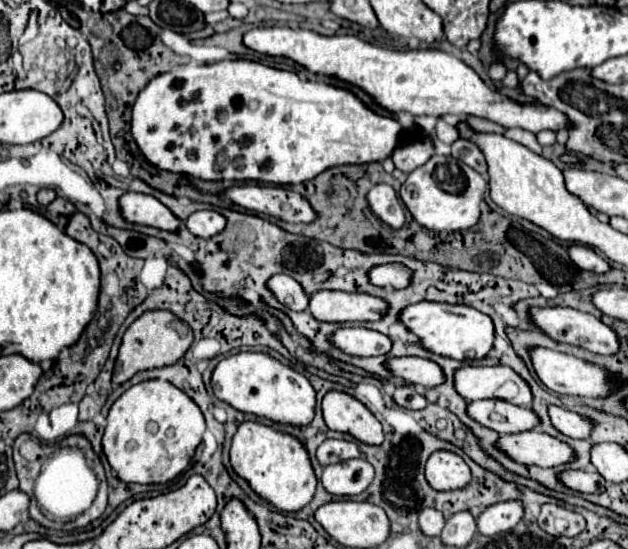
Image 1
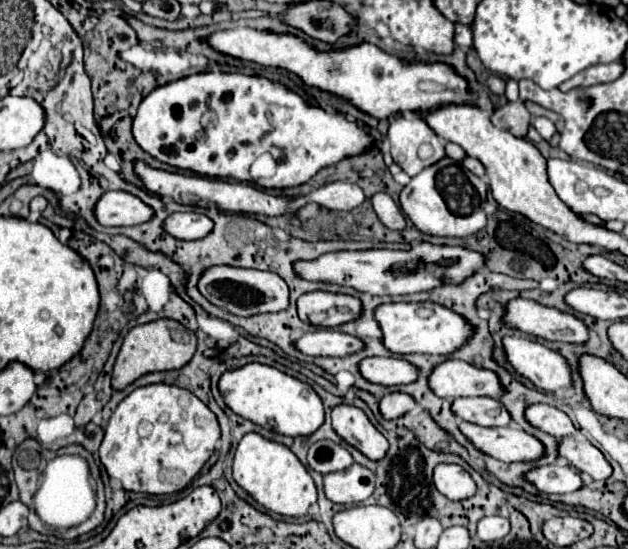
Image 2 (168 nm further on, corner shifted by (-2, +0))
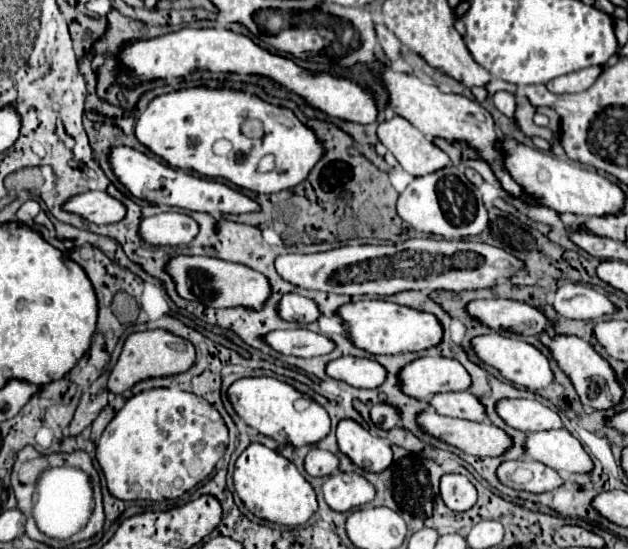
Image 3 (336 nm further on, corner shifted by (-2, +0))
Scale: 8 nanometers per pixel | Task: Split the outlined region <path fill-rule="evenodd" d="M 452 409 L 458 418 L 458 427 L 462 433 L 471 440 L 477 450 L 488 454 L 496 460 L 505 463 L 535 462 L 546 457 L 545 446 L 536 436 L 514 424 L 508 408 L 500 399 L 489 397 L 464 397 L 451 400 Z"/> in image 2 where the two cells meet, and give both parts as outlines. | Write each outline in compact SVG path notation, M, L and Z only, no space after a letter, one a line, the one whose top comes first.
M464 397L451 400L458 421L484 427L503 427L514 424L508 408L500 399L489 397Z
M458 421L458 427L477 450L501 462L533 463L546 457L543 442L516 424L484 427Z

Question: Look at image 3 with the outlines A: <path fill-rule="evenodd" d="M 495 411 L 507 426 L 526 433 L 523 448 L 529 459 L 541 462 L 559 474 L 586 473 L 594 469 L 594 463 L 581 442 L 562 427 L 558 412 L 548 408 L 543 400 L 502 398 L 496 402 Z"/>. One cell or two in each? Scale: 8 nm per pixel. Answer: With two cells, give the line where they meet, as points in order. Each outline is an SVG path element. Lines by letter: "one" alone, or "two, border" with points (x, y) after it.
A: two, border (561, 427), (543, 430), (526, 433)

